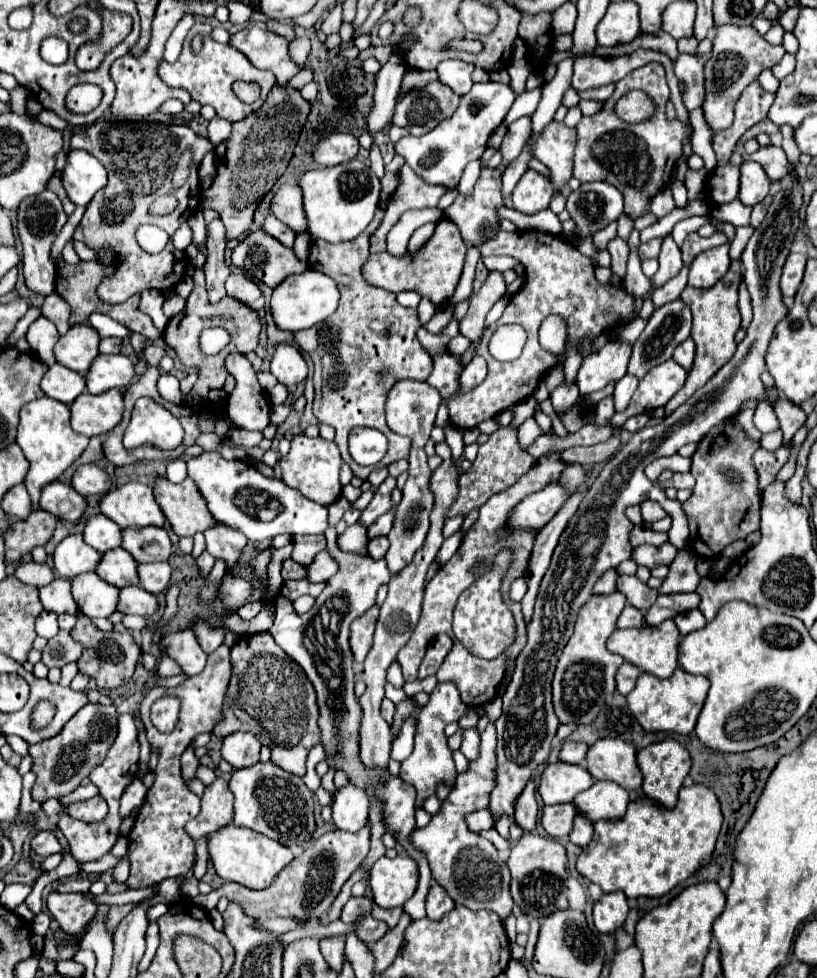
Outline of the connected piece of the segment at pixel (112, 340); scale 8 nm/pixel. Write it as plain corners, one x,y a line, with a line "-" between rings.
107,337
107,339
101,339
101,353
119,353
121,351
121,341
119,337

